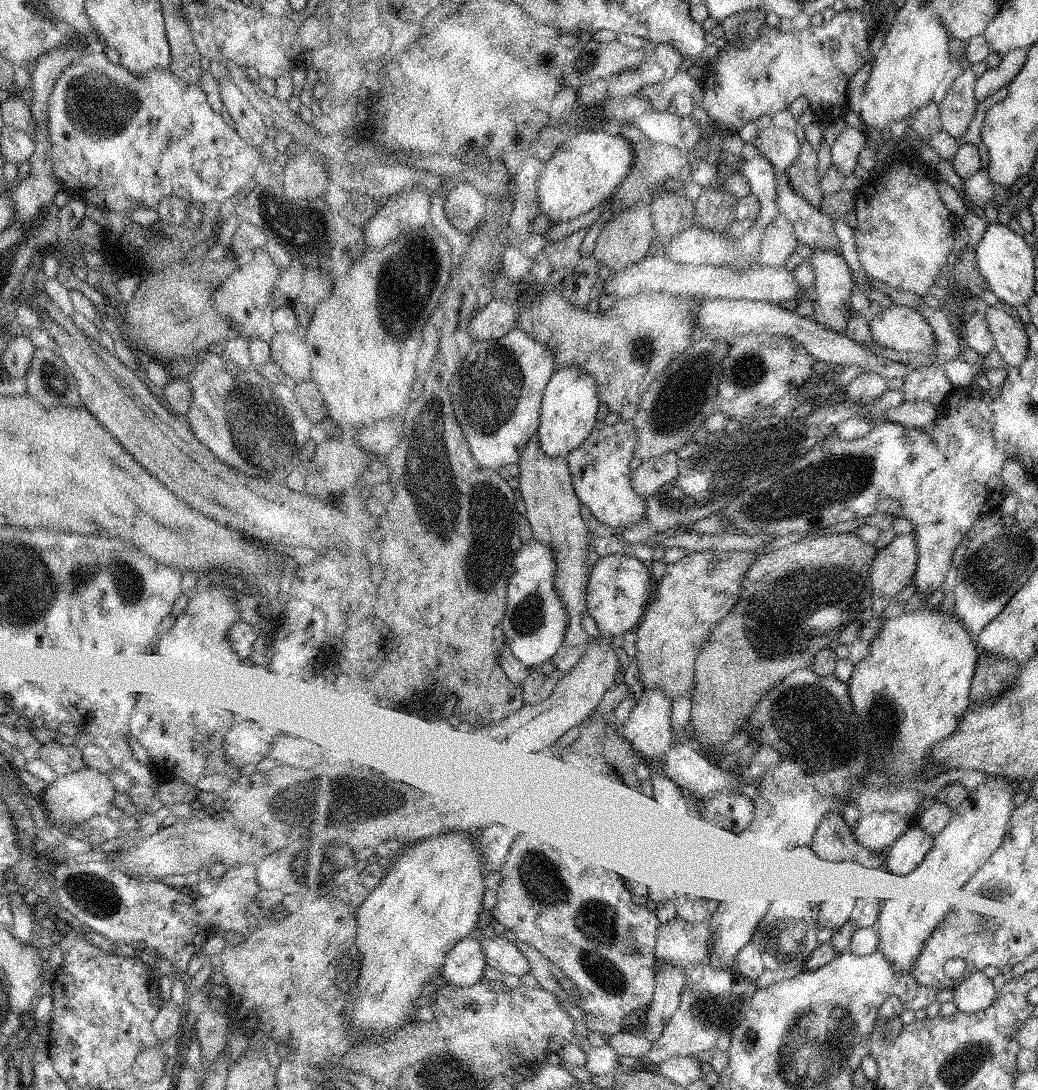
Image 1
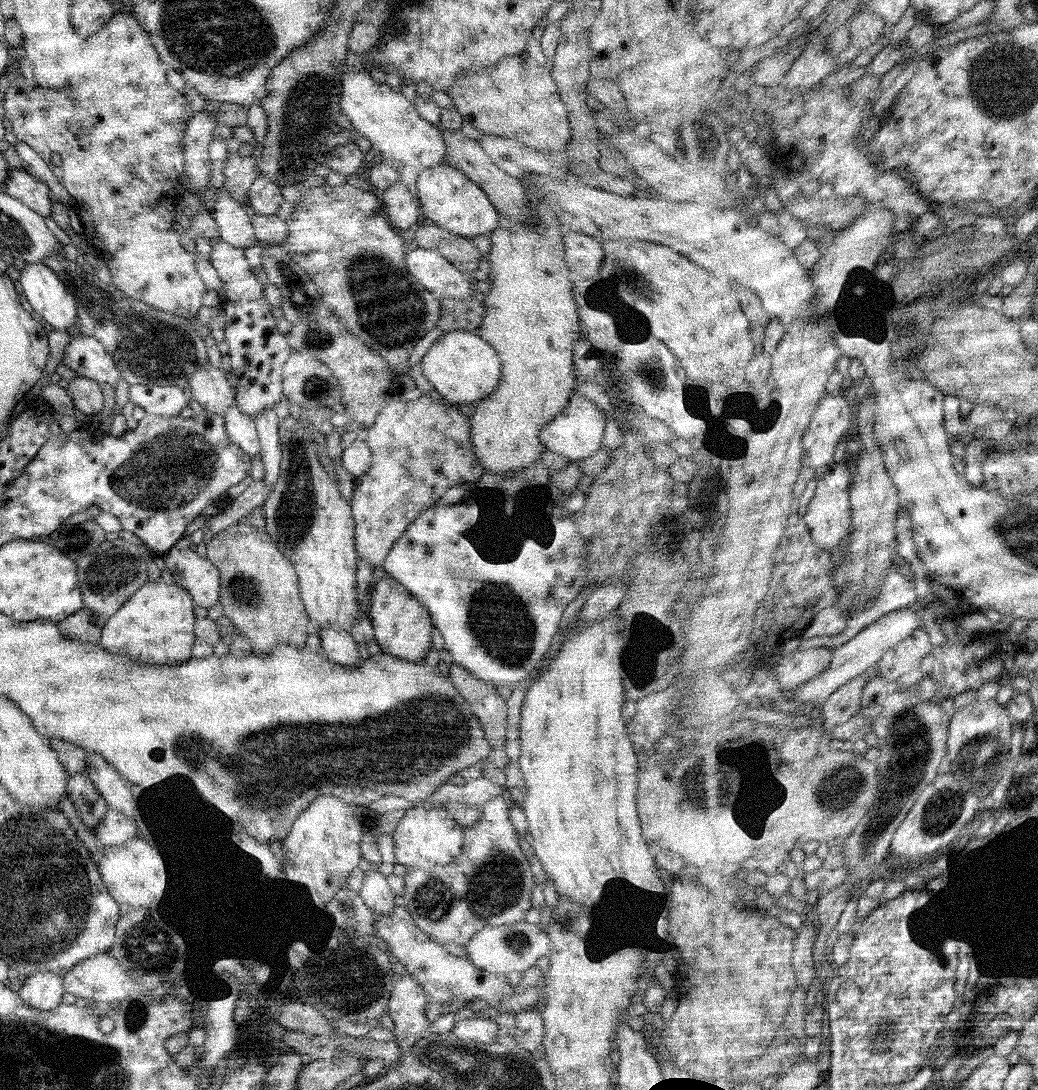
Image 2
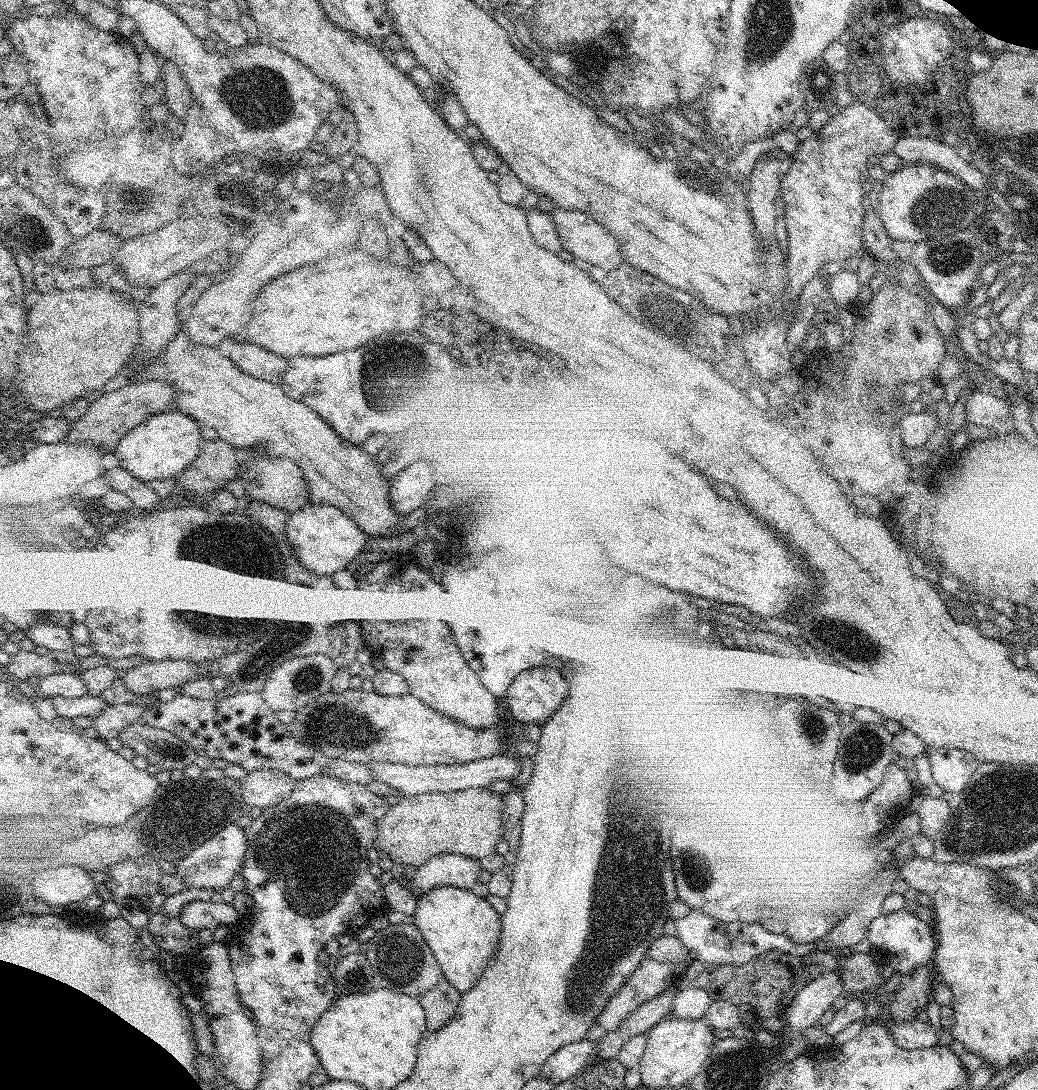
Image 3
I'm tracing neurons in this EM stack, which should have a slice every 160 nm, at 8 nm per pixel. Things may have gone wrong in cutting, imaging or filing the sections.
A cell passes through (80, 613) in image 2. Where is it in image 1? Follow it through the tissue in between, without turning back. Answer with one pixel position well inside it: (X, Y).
(992, 677)

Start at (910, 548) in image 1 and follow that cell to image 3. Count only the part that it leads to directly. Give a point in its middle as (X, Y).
(454, 870)

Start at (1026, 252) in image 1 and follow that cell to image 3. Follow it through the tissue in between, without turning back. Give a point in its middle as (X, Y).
(60, 886)

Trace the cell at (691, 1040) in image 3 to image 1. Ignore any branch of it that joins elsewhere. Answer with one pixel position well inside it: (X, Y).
(911, 849)

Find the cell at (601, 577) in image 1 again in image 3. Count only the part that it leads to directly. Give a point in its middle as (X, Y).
(534, 695)

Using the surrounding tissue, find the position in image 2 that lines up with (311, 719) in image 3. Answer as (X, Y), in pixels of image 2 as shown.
(300, 412)

